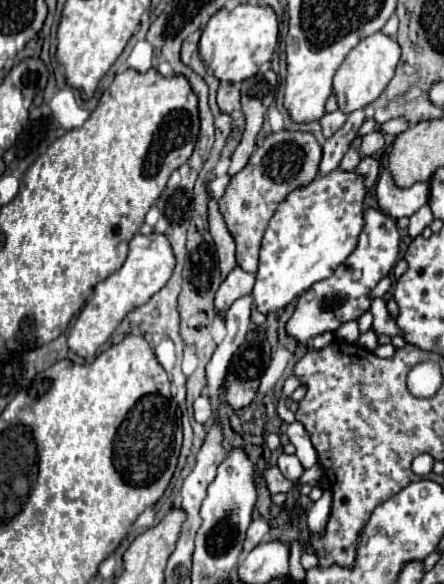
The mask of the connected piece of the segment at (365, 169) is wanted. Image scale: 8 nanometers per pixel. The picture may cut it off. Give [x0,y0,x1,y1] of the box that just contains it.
[357,157,381,189]

